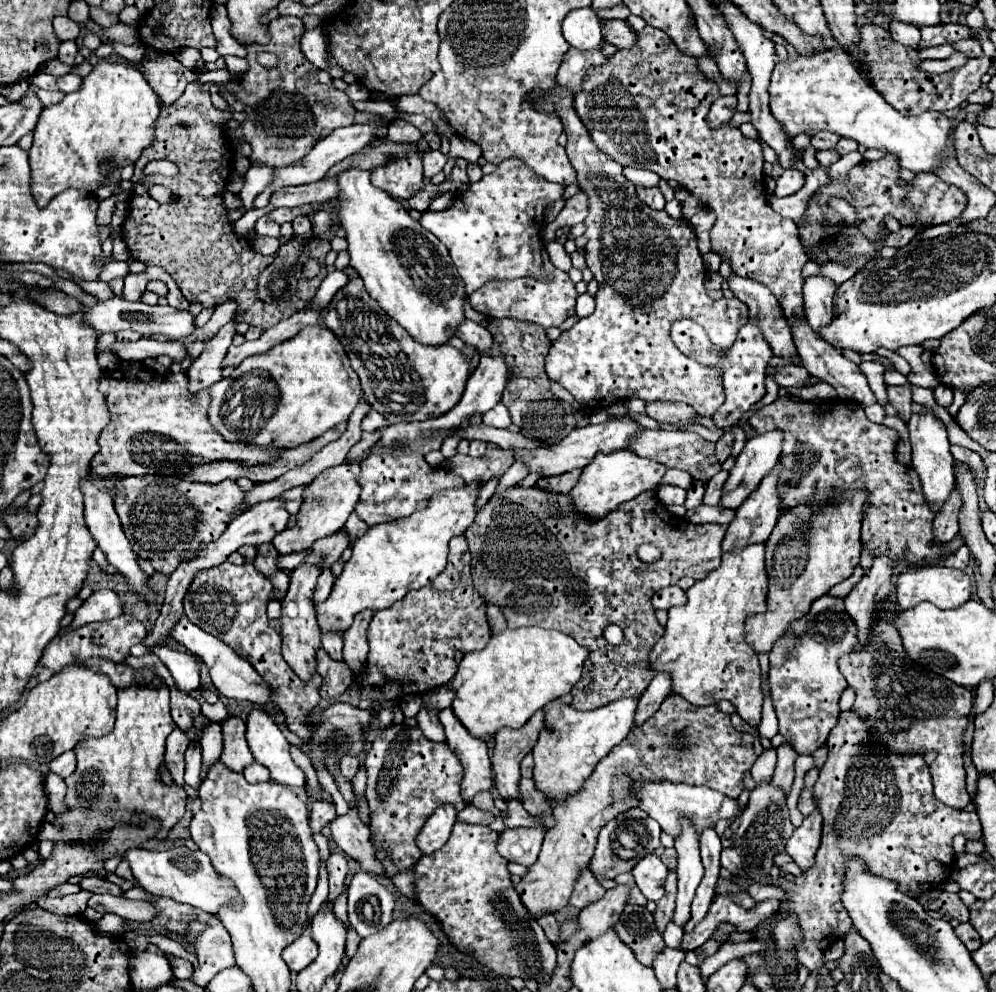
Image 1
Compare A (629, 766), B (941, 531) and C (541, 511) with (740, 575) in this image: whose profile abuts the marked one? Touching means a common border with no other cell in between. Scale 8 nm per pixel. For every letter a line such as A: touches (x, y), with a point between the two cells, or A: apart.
A: touches (690, 702)
B: apart
C: touches (651, 650)

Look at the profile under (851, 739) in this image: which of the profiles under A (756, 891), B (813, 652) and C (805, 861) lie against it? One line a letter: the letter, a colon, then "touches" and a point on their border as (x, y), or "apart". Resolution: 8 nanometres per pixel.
A: touches (782, 889)
B: touches (833, 727)
C: touches (820, 838)

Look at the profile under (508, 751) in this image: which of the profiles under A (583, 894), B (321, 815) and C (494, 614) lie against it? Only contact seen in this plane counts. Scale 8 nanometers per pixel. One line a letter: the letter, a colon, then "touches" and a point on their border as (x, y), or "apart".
A: apart
B: apart
C: apart

